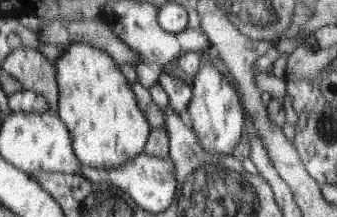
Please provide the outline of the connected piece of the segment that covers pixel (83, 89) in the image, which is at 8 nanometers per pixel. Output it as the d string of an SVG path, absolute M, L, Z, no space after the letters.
M71 42L66 46L64 53L56 60L55 66L53 65L59 89L56 114L69 130L72 148L80 163L97 169L121 167L144 151L151 130L150 123L139 109L130 83L121 73L120 65L115 64L114 57L103 52L95 43Z

